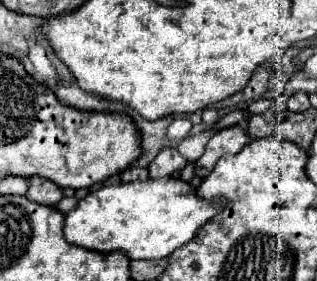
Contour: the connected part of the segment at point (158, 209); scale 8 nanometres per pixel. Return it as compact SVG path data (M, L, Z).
M179 178L113 184L89 192L65 214L63 236L67 242L85 250L125 252L131 260L159 260L187 244L199 226L211 220L221 208L223 202L207 204Z

